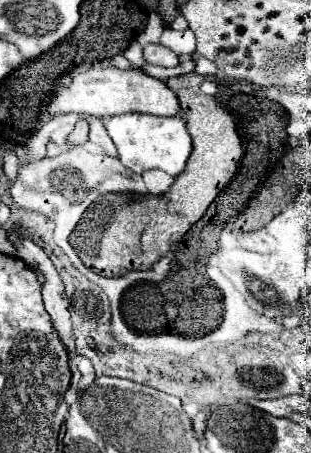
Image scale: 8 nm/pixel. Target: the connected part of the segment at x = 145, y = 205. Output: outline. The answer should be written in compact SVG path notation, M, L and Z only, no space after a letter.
M187 74L189 80L167 80L167 86L175 92L175 96L179 98L181 110L185 112L185 120L187 120L187 130L193 138L193 152L187 160L185 172L179 174L173 182L173 186L169 188L169 192L161 194L161 196L153 196L153 194L105 194L99 200L95 200L83 214L83 218L79 220L79 224L75 226L73 234L71 234L71 246L75 248L77 256L83 260L83 264L103 276L119 276L125 274L127 270L149 270L153 262L157 262L161 256L165 256L171 248L171 244L179 242L185 232L205 214L207 206L215 200L215 196L221 192L221 188L233 178L235 170L237 170L237 162L243 156L243 146L241 146L241 136L237 132L237 118L225 110L217 98L213 98L211 102L207 102L207 98L203 96L203 90L199 88L201 84L201 76L191 76Z

